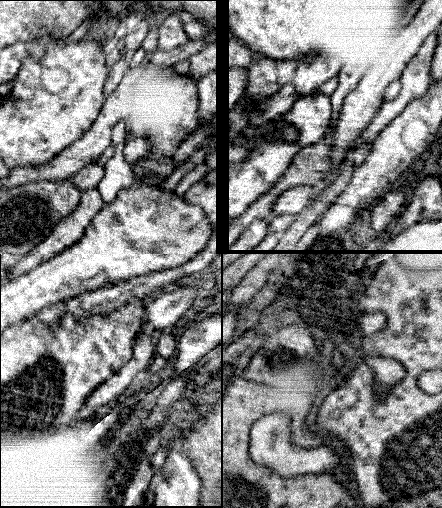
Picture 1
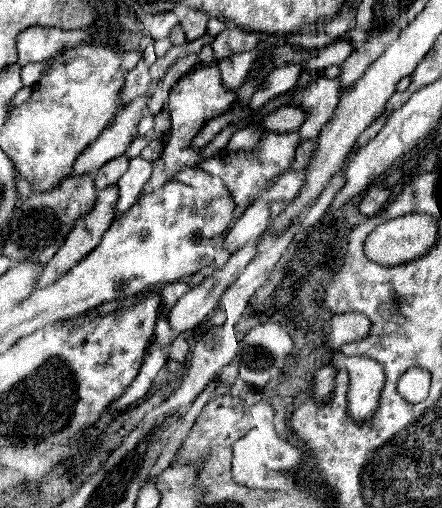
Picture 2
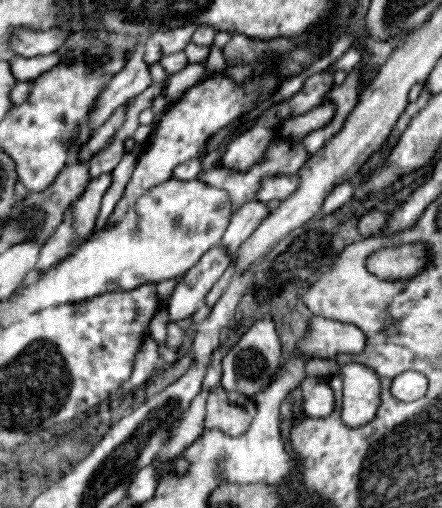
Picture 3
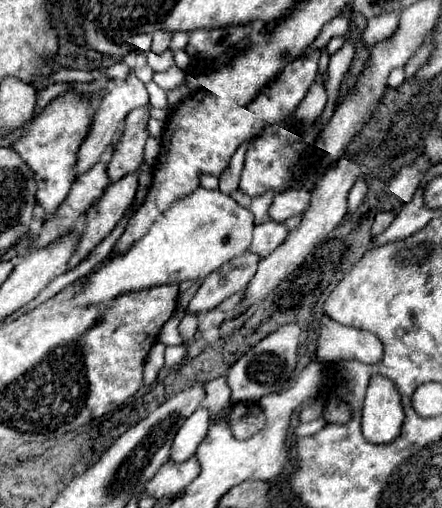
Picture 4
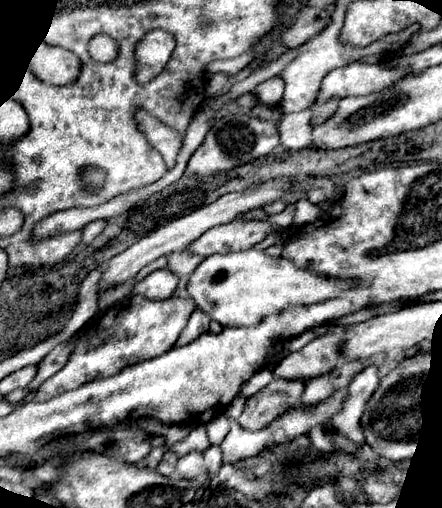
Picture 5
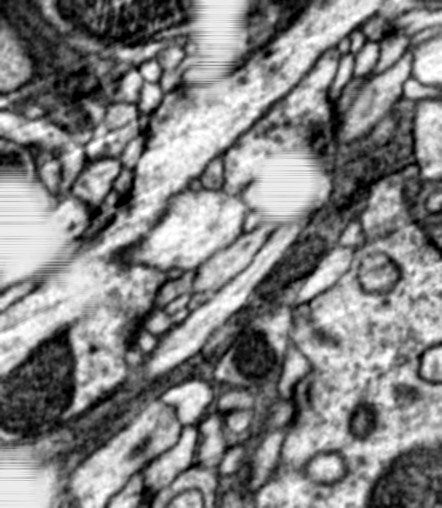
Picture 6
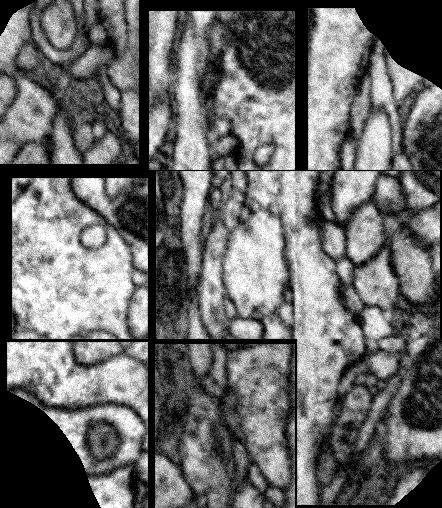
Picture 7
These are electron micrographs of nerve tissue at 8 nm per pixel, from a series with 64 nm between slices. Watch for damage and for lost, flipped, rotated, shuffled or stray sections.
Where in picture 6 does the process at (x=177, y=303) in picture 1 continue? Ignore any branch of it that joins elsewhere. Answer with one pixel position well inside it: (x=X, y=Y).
(x=226, y=264)

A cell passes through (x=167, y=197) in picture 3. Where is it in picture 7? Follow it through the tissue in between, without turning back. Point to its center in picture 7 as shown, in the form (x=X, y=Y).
(x=255, y=269)

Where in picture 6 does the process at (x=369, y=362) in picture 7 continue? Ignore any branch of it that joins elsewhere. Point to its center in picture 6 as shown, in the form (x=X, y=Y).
(x=169, y=58)

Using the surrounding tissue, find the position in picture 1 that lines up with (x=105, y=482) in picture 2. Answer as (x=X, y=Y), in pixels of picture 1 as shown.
(x=122, y=459)

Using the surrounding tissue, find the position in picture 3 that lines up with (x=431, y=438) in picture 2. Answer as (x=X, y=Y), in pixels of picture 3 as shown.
(x=427, y=430)

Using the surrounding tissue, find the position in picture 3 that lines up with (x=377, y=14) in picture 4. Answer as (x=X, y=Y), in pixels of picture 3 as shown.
(x=398, y=22)

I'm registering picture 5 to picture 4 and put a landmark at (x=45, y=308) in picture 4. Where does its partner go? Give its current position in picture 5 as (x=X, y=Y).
(x=418, y=286)

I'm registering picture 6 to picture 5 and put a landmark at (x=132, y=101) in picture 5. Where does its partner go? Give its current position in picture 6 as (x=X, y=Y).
(x=366, y=360)

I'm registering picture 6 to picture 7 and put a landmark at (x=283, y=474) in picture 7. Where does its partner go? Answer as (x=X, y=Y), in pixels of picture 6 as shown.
(x=326, y=50)

